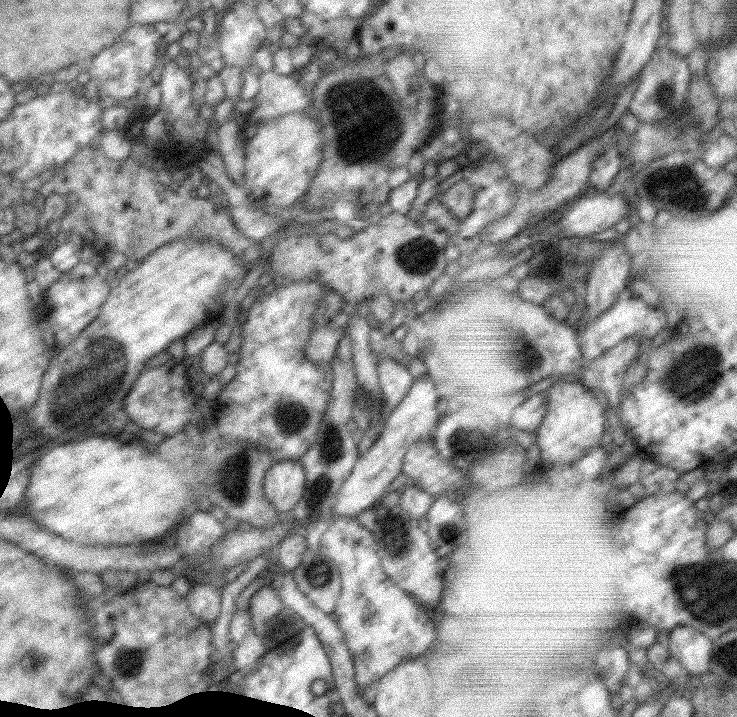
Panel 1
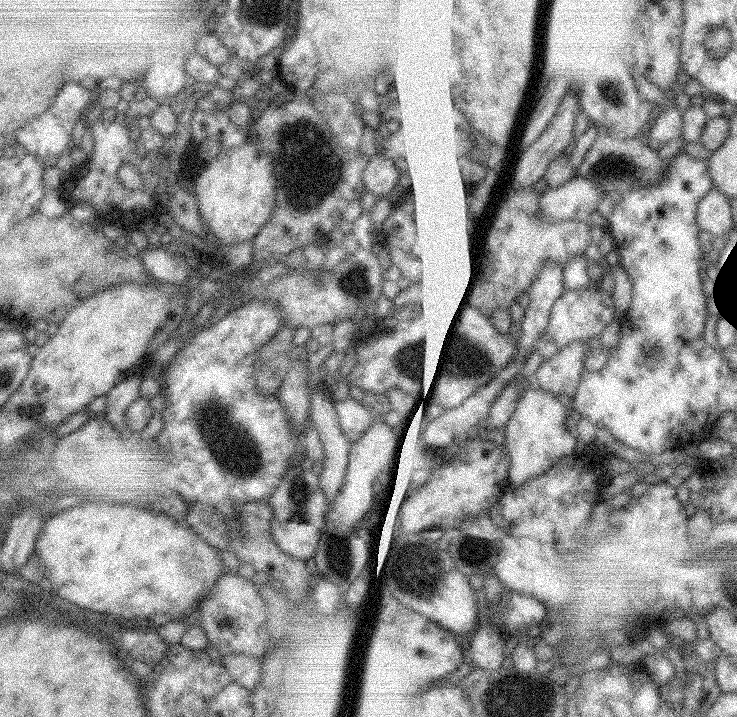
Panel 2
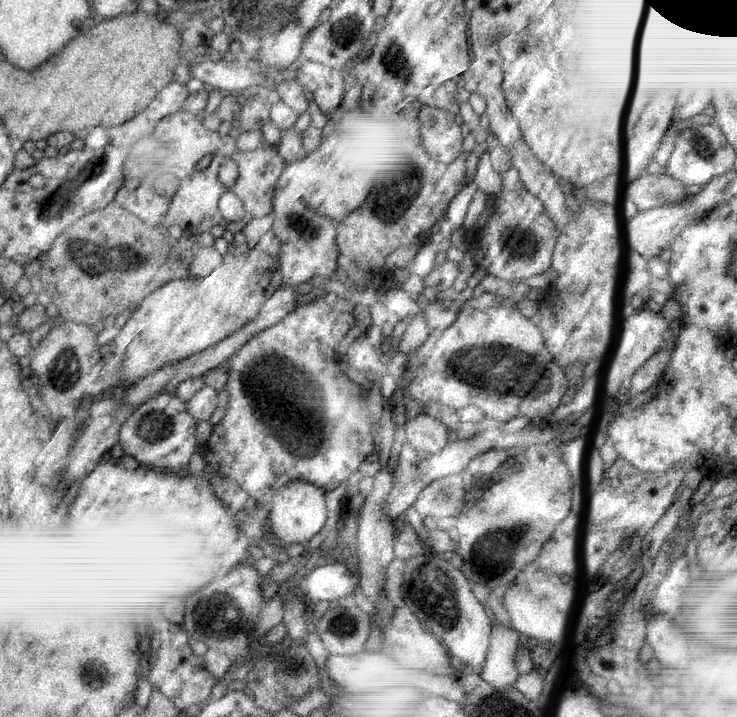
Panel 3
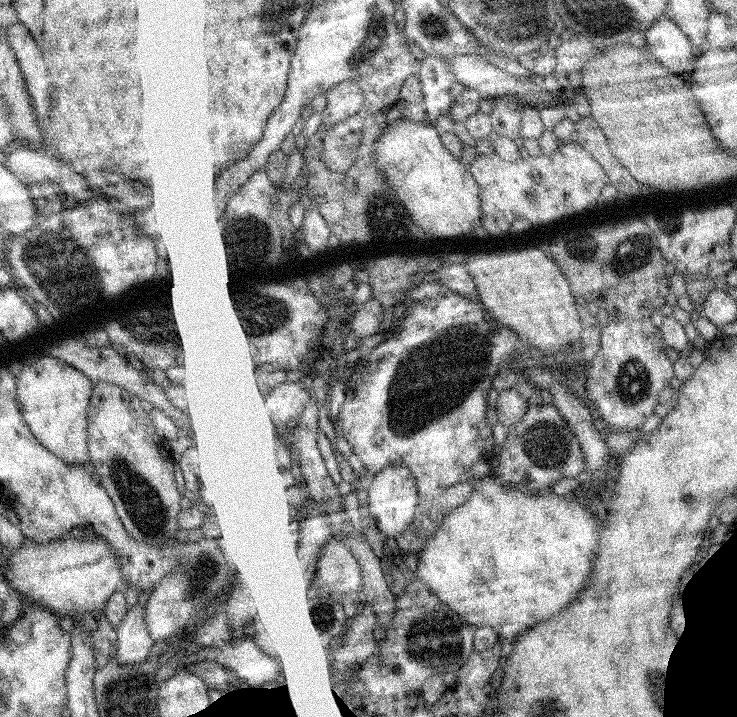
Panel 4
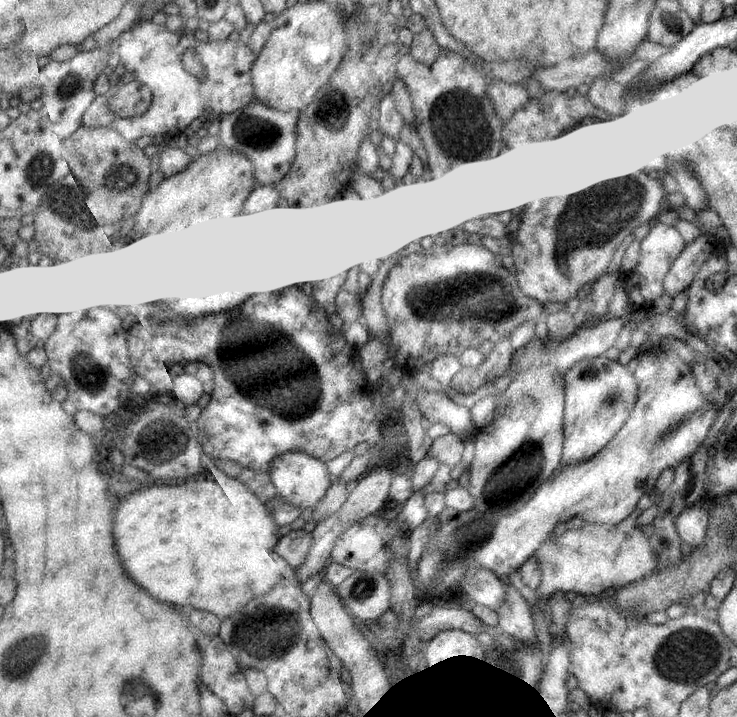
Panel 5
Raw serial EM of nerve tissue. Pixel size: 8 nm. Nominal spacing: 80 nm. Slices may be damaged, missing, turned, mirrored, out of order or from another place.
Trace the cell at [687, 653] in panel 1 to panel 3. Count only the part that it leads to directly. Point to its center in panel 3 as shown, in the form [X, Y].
[670, 642]

